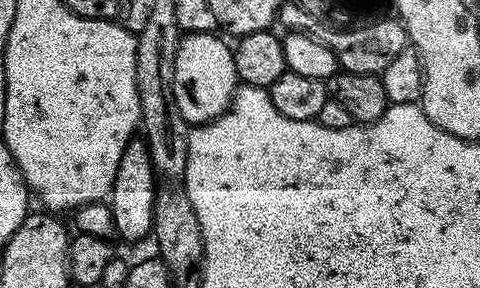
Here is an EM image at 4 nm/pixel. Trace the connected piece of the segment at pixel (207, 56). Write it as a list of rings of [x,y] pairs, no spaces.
[[[211,32],[185,33],[173,60],[171,102],[175,113],[197,126],[209,123],[229,108],[239,85],[231,45]]]

